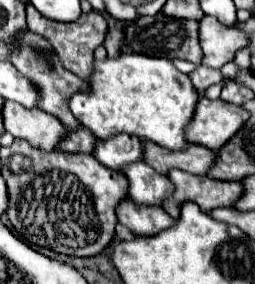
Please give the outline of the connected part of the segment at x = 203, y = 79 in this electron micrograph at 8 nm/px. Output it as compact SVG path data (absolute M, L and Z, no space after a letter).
M199 65L193 73L189 73L189 79L193 81L193 85L195 85L195 89L197 89L199 93L203 93L203 91L205 91L209 85L213 85L213 83L223 83L221 71L209 69L209 67L203 67L203 65Z

